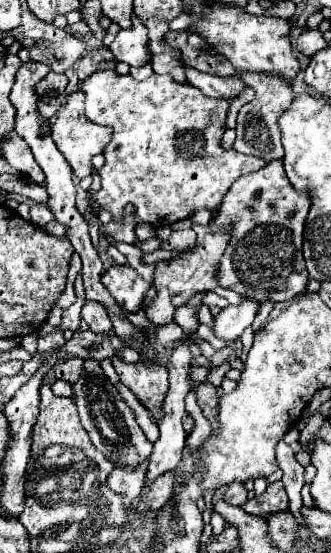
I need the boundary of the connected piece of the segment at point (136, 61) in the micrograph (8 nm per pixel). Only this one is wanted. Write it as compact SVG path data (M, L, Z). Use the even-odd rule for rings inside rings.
M134 17L132 23L132 29L122 29L116 35L110 51L118 61L128 63L130 67L142 67L152 59L152 53L148 51L148 35L146 27L138 17Z

